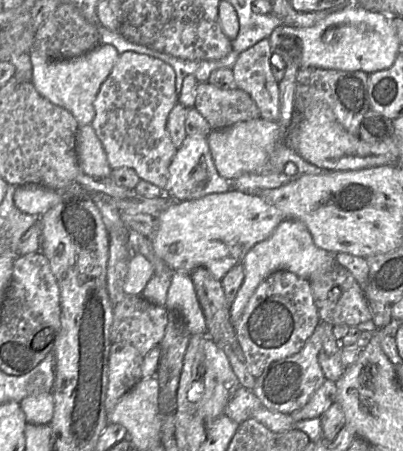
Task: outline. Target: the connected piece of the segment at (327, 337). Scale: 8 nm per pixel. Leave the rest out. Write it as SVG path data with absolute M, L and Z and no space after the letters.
M321 321L322 326L322 347L318 360L327 380L337 382L345 371L341 361L341 346L333 334L333 325Z

